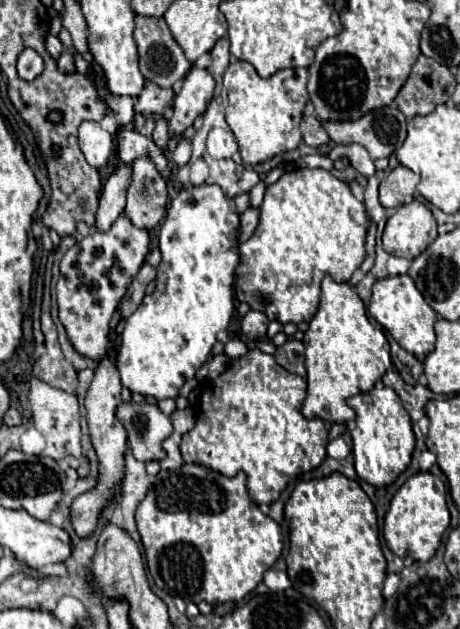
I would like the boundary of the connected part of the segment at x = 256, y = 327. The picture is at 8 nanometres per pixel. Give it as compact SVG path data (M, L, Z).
M250 310L244 318L242 318L242 334L248 340L258 340L266 336L266 328L268 328L268 318L262 312L254 312Z

